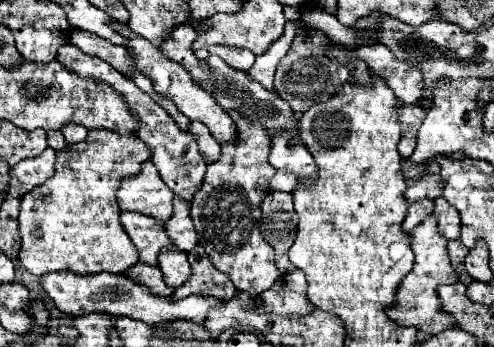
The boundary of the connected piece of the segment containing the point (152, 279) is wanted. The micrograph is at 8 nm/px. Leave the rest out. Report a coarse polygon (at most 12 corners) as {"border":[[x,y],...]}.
{"border":[[137,262],[127,276],[159,298],[173,290],[165,286],[157,266]]}

